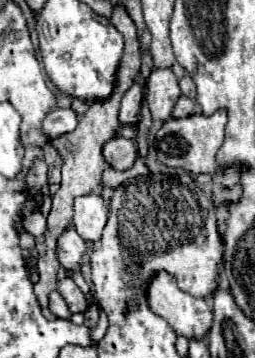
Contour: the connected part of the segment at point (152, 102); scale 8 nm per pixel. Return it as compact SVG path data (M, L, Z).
M169 69L151 71L147 79L147 105L153 119L167 121L179 97L179 81Z

